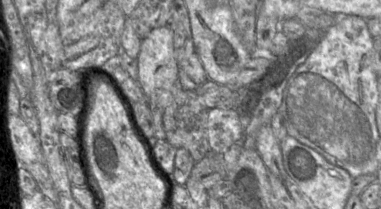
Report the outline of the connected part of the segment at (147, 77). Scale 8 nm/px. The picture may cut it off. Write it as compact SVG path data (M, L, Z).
M169 26L156 28L143 37L136 59L138 82L146 94L179 85L180 67Z

